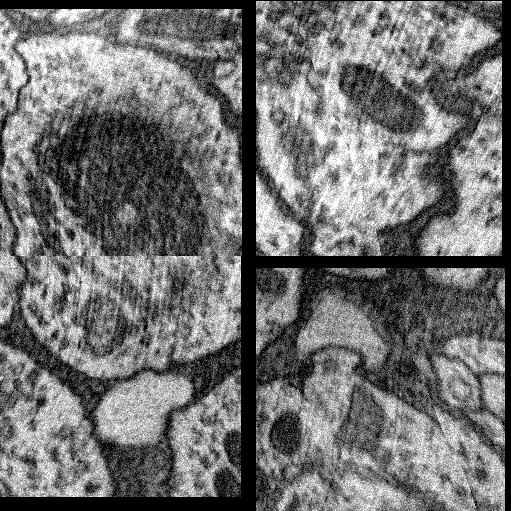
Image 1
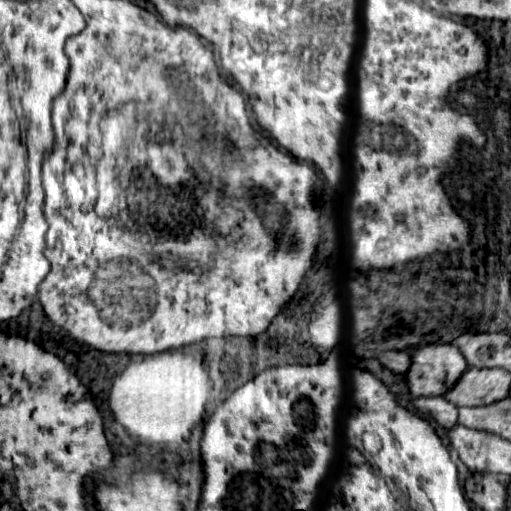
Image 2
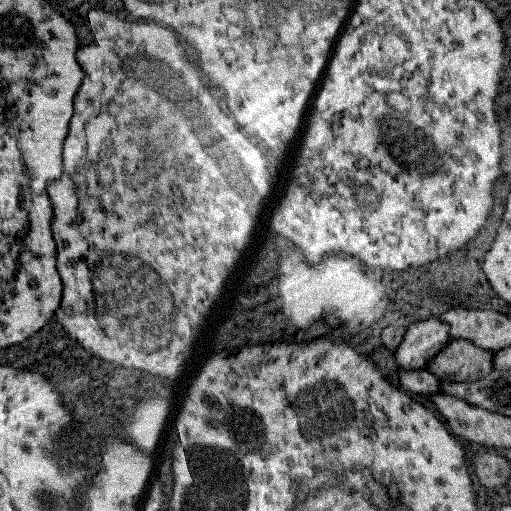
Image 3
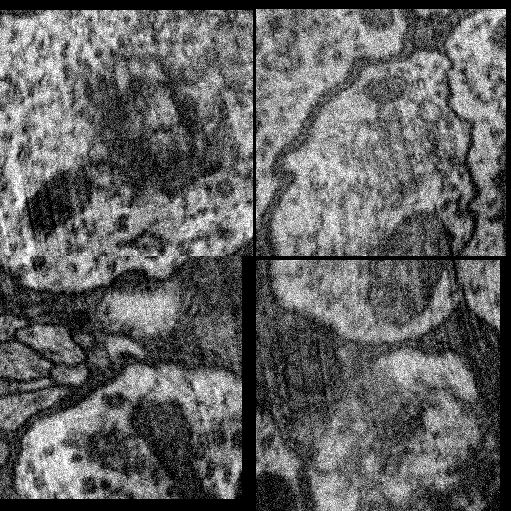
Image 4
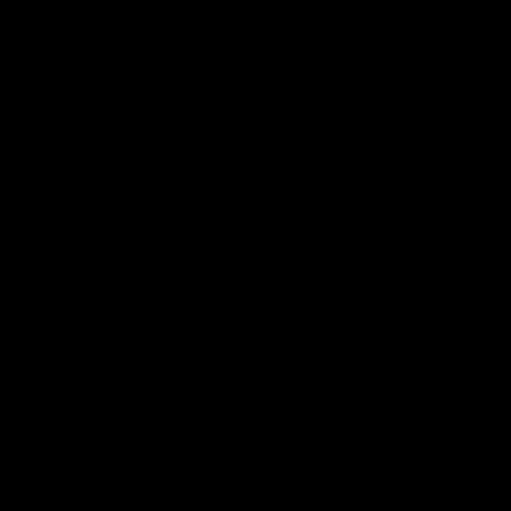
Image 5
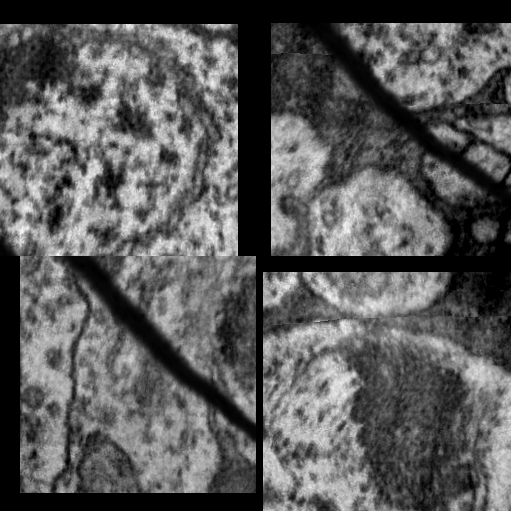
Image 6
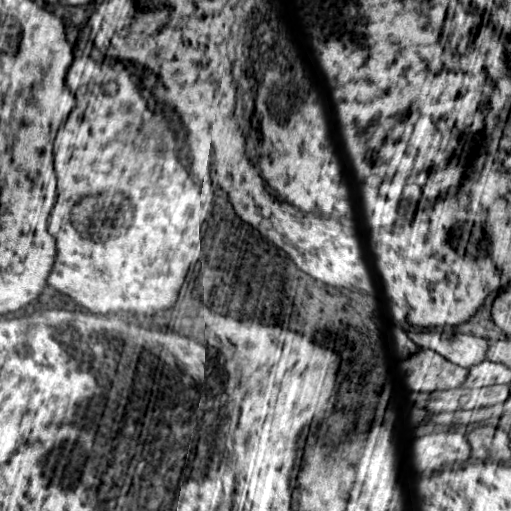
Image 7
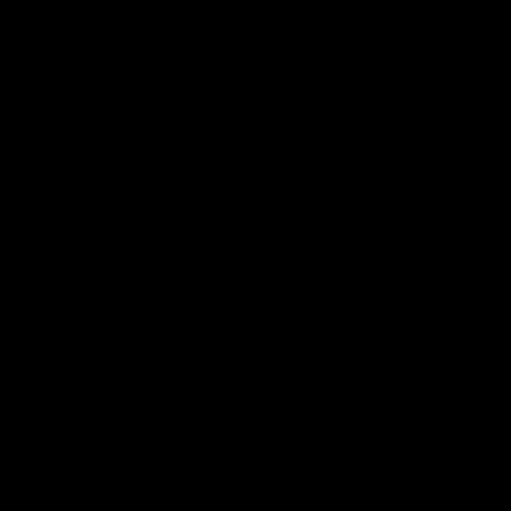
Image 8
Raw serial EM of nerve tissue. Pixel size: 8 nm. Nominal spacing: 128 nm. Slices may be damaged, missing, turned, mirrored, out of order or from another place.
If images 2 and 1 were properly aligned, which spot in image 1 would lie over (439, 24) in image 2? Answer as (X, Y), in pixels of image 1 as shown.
(476, 15)

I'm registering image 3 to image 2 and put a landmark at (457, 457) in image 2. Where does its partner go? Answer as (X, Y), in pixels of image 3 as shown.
(478, 437)

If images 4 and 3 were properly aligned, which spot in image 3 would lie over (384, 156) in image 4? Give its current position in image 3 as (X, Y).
(144, 149)

